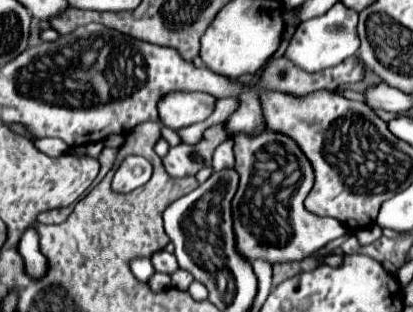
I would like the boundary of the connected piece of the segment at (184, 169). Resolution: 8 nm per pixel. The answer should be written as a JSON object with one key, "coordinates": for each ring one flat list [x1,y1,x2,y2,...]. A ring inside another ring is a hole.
{"coordinates":[[223,124,219,126,211,126,205,132,205,138,201,144,197,146,189,146,189,144,181,144,175,146,167,152,167,156,163,158,163,166,167,170,169,176,173,178,183,178,183,176,195,176,201,168,211,166,211,156,215,152,215,148,225,142,229,136,225,134]]}

